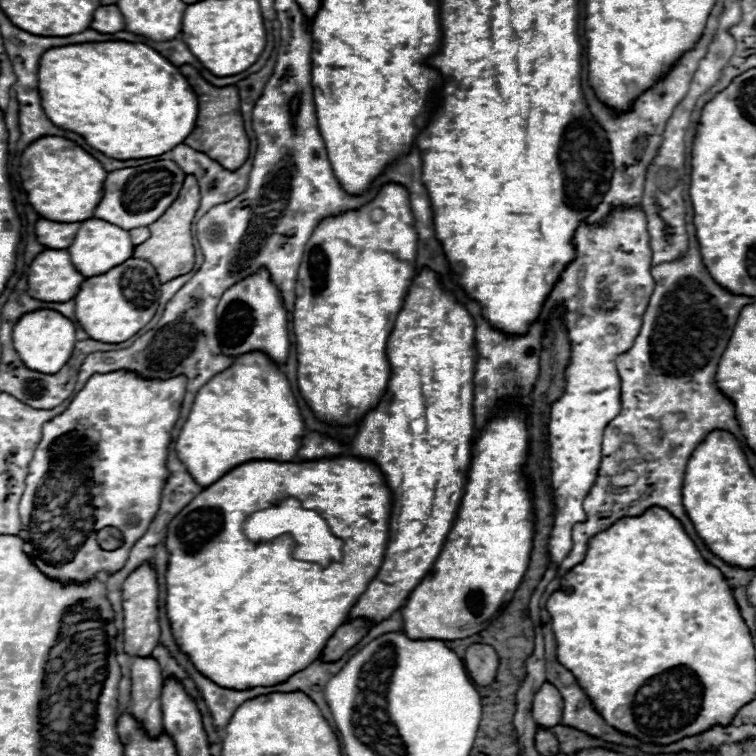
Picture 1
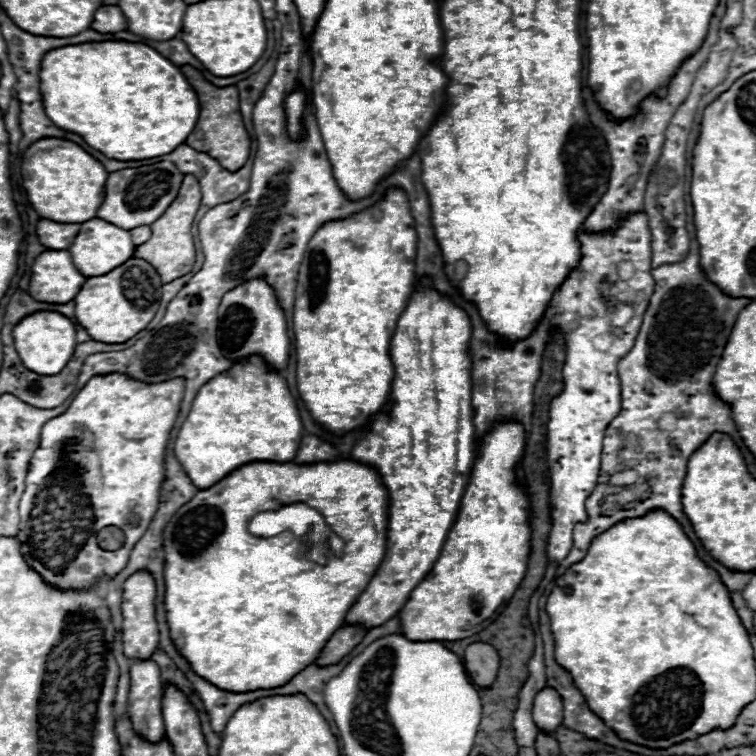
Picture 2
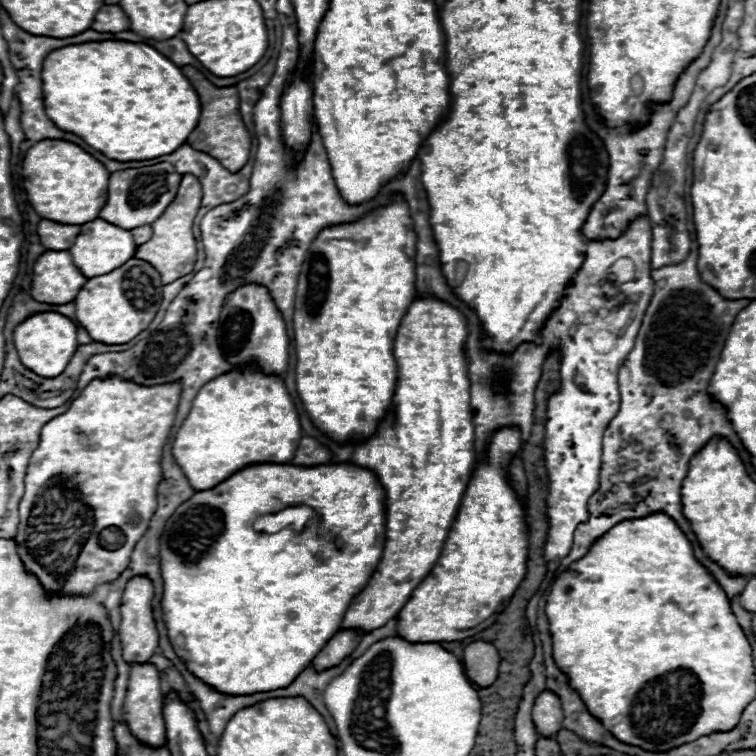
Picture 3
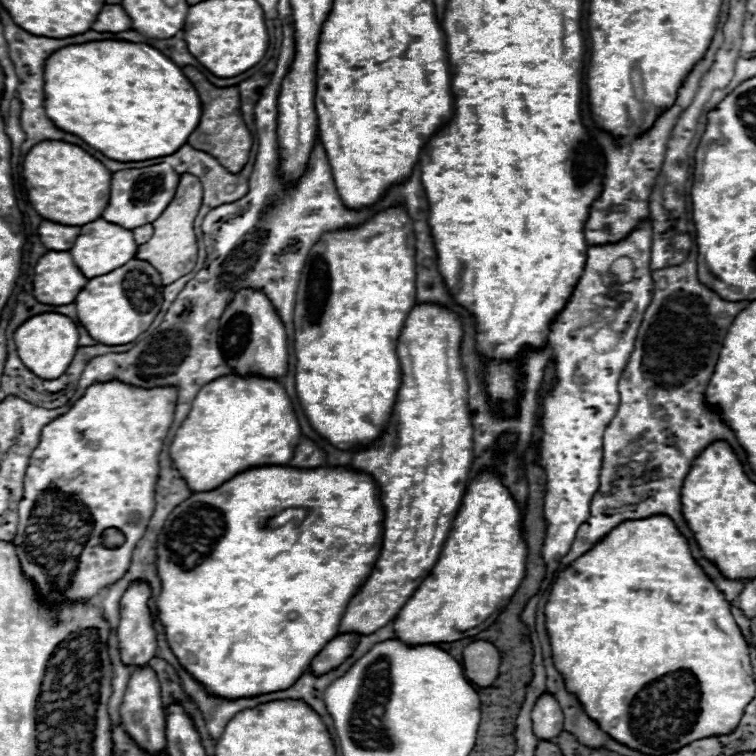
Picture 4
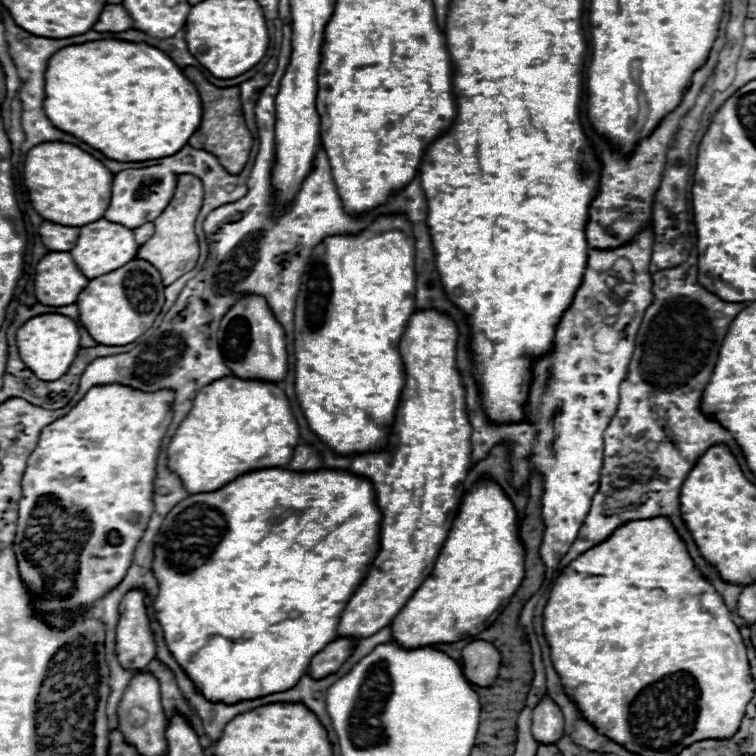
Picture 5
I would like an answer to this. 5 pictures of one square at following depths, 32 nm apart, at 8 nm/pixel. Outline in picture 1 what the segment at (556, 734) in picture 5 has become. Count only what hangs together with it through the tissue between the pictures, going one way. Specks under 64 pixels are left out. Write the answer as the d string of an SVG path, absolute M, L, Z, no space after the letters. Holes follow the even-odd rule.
M544 684L532 700L534 722L542 728L554 728L562 722L562 696L552 684Z

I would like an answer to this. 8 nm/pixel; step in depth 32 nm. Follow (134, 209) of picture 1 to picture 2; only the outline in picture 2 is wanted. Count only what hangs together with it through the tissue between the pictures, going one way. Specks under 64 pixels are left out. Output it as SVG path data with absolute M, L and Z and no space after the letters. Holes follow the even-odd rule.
M158 162L150 166L140 166L140 168L116 170L106 180L106 198L96 216L124 230L148 226L154 220L158 220L158 216L162 216L162 212L166 212L166 208L174 202L174 198L178 196L182 178L184 174L172 162Z

